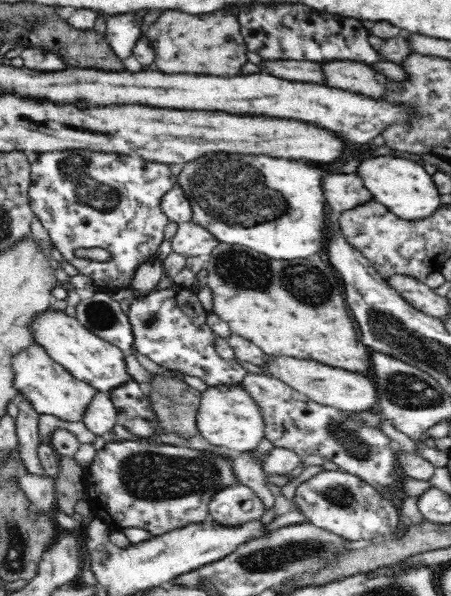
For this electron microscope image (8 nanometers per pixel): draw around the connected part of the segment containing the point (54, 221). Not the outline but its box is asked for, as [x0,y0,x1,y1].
[28,151,178,291]

